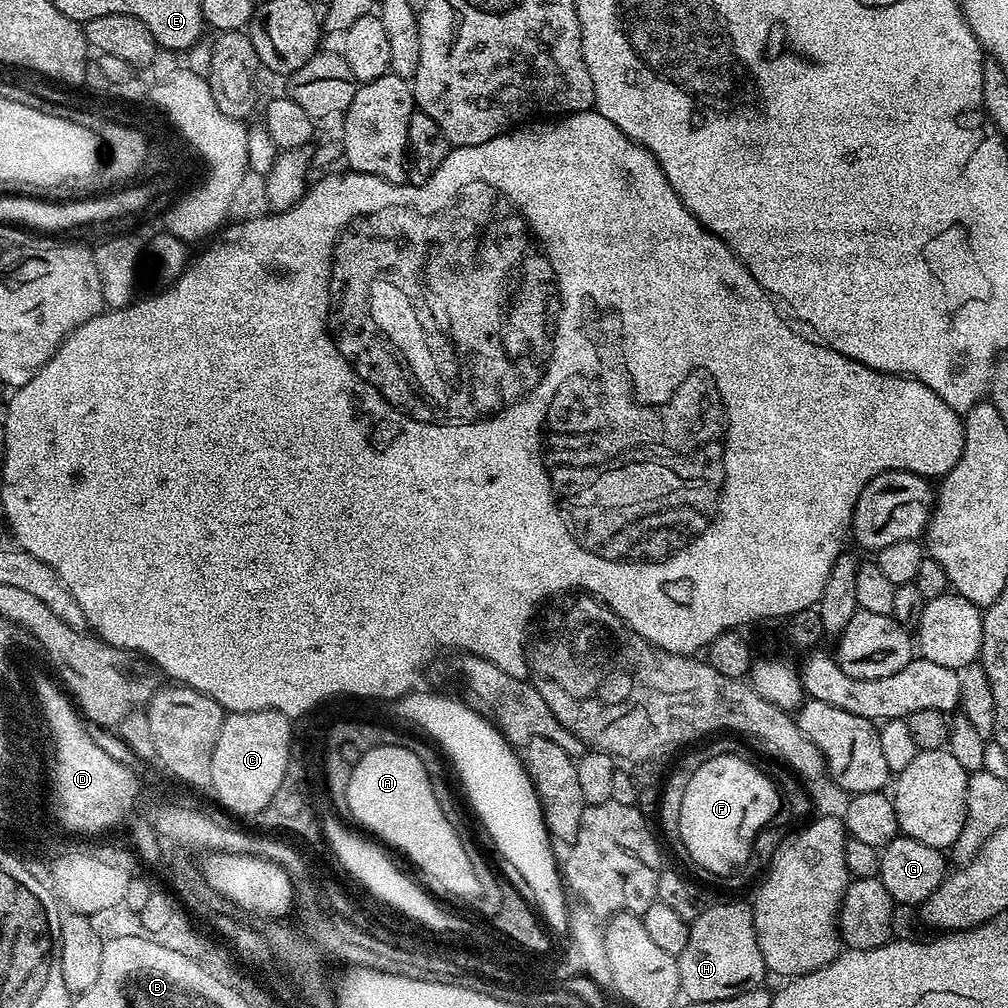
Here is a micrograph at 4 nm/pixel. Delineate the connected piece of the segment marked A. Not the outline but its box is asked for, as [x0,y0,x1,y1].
[346,742,473,894]

